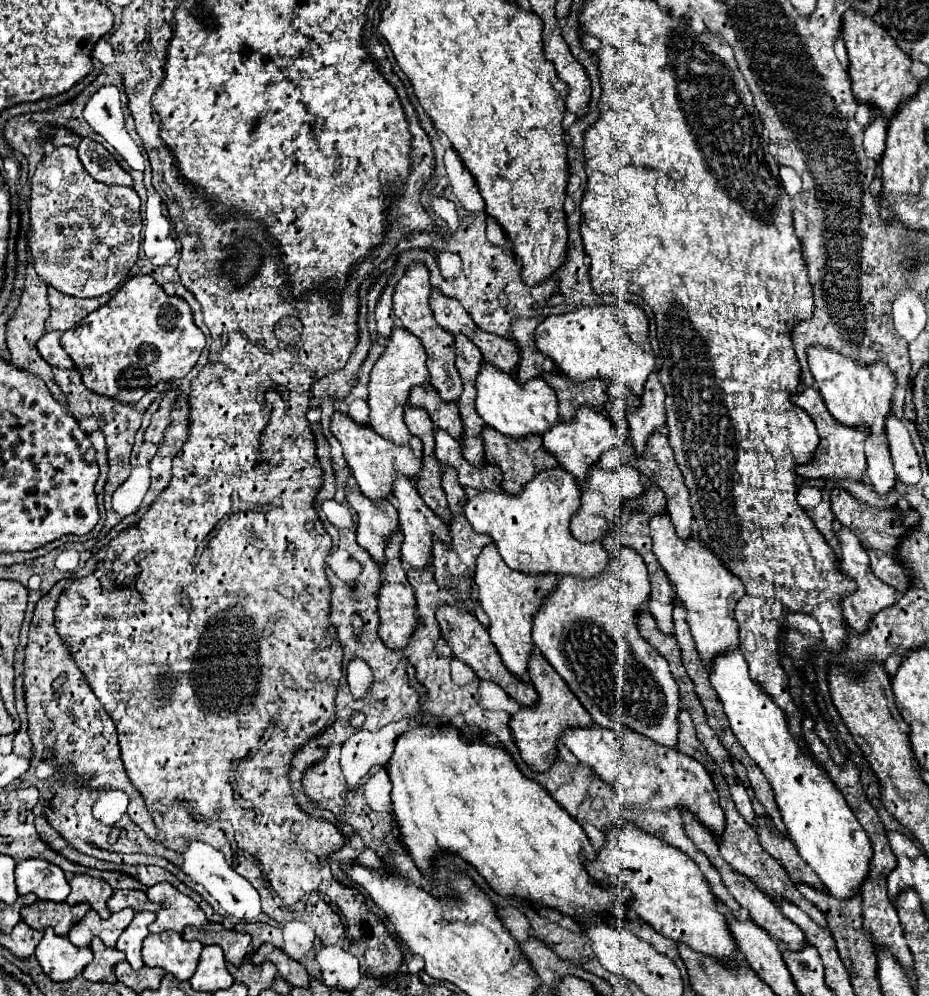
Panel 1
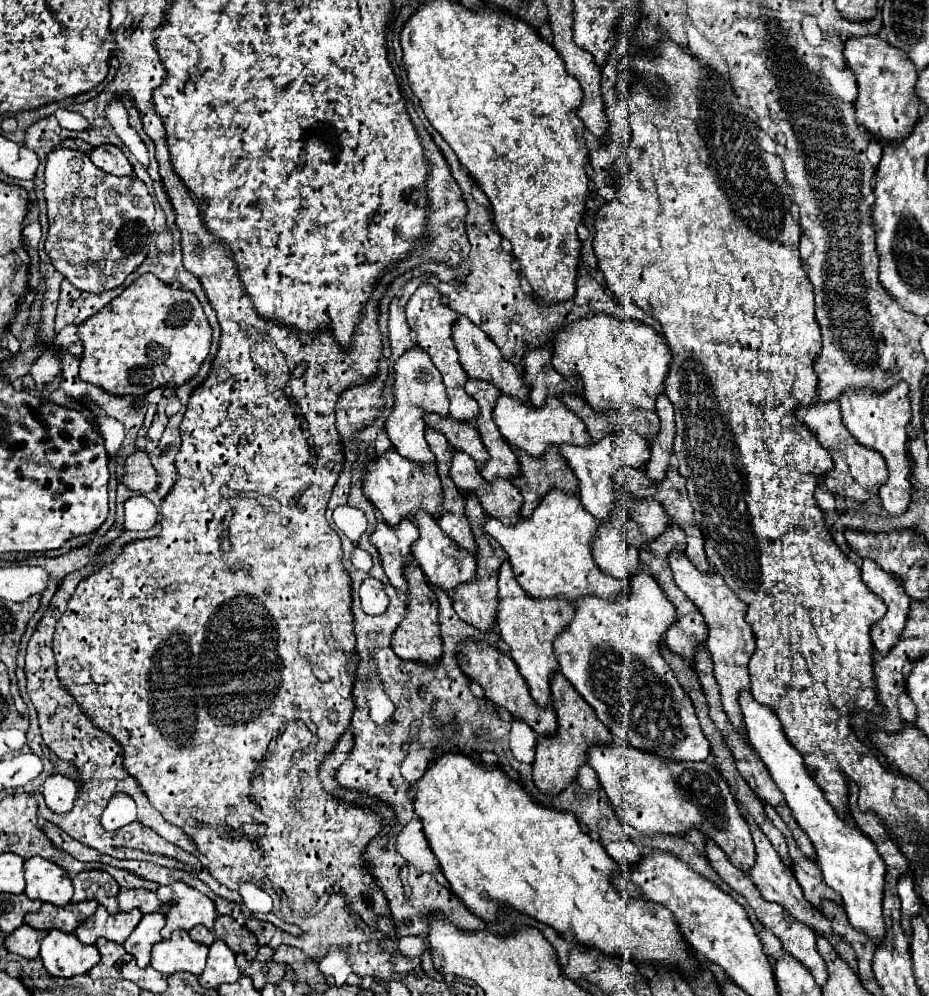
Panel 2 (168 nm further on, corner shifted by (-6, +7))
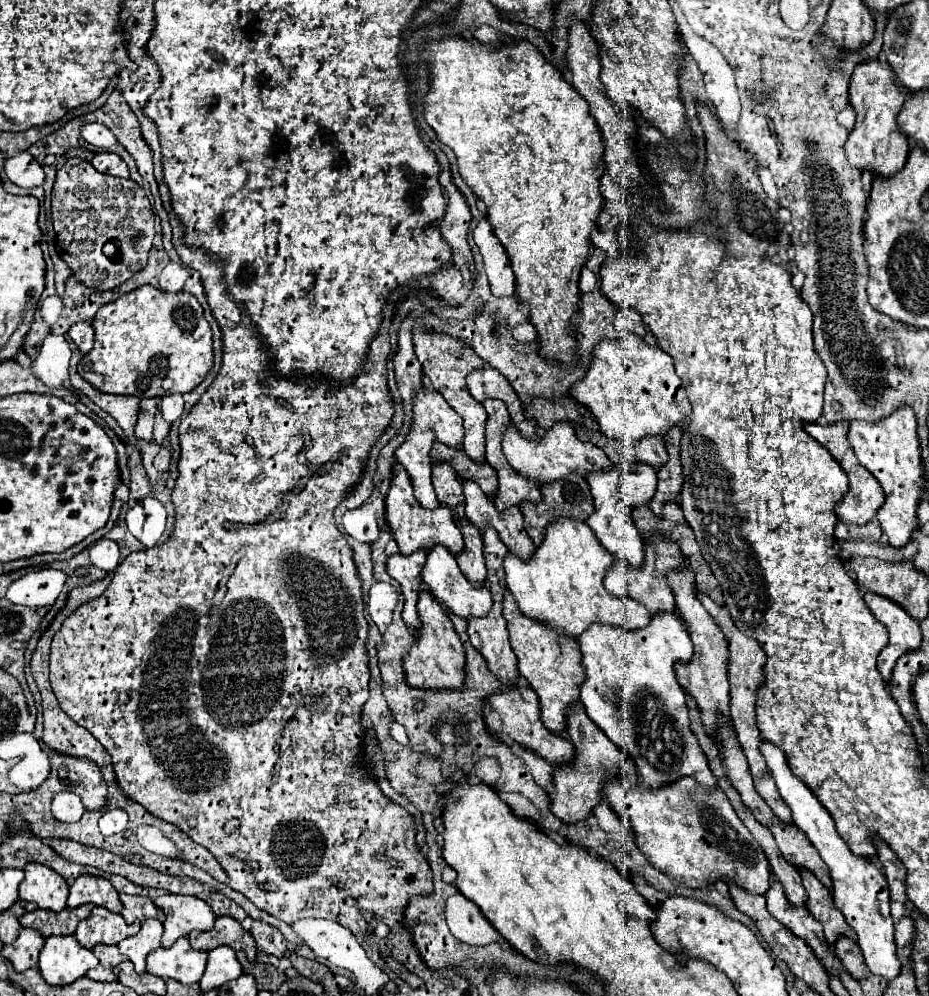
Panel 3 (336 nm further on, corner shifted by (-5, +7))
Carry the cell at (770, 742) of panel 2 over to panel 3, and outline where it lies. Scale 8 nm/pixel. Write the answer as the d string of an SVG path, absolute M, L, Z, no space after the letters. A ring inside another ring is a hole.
M761 738L759 748L775 778L781 798L785 800L785 804L791 810L793 822L799 826L799 830L803 830L807 834L807 838L819 850L823 862L827 864L827 868L831 872L833 900L835 900L837 908L843 912L847 924L857 932L857 944L863 950L865 964L869 966L869 970L873 970L873 974L885 978L885 980L895 978L899 974L901 966L895 956L893 920L889 914L889 888L887 888L887 880L885 880L885 874L883 874L879 862L873 858L855 856L849 850L849 846L843 842L843 838L835 830L833 818L827 814L827 810L817 800L817 796L791 772L789 762L785 762L787 760L785 754L781 750L777 750L777 746L773 746L773 744L769 744L769 740Z

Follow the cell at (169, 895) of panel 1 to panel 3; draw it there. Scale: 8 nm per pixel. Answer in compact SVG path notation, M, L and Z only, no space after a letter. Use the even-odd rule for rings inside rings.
M163 894L153 900L165 912L165 934L161 946L169 948L181 936L187 936L191 930L211 930L215 914L211 906L197 896L181 894Z

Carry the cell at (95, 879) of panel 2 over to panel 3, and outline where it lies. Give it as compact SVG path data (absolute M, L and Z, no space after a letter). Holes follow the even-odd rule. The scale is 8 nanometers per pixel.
M83 874L81 878L77 878L69 890L67 906L77 908L81 904L103 906L109 912L121 912L121 908L123 908L113 884L105 878L89 876L89 874Z

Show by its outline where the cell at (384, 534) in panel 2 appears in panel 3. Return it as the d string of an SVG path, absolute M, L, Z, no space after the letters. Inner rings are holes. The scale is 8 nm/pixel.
M417 550L409 556L397 552L387 558L387 574L395 578L401 586L401 594L405 598L403 620L405 624L415 630L417 628L417 594L421 588L421 566L425 564L425 550Z

